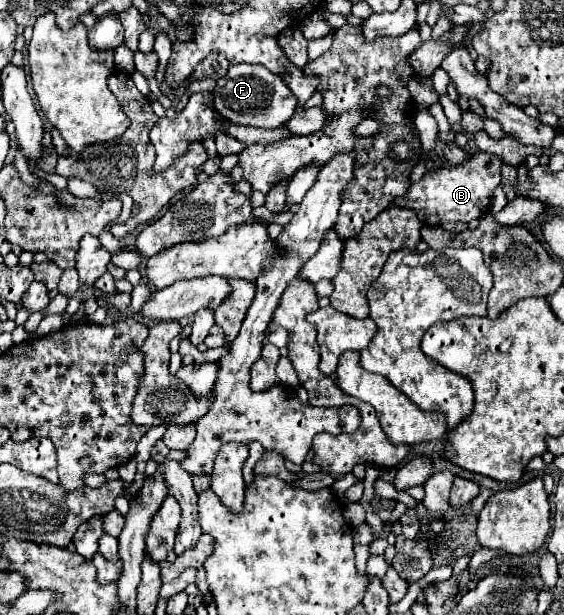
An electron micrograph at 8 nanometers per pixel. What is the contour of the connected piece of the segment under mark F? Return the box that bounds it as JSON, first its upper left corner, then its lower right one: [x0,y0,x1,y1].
[214,64,296,128]

